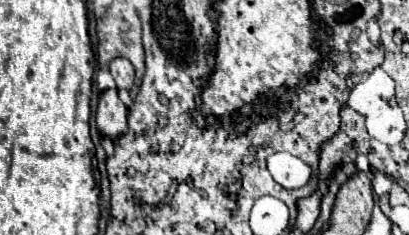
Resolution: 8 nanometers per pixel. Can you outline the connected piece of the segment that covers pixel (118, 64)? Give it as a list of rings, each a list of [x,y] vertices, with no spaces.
[[[122,57],[114,59],[110,63],[110,73],[112,73],[118,89],[132,89],[132,85],[134,85],[134,67],[128,59],[122,59]]]

